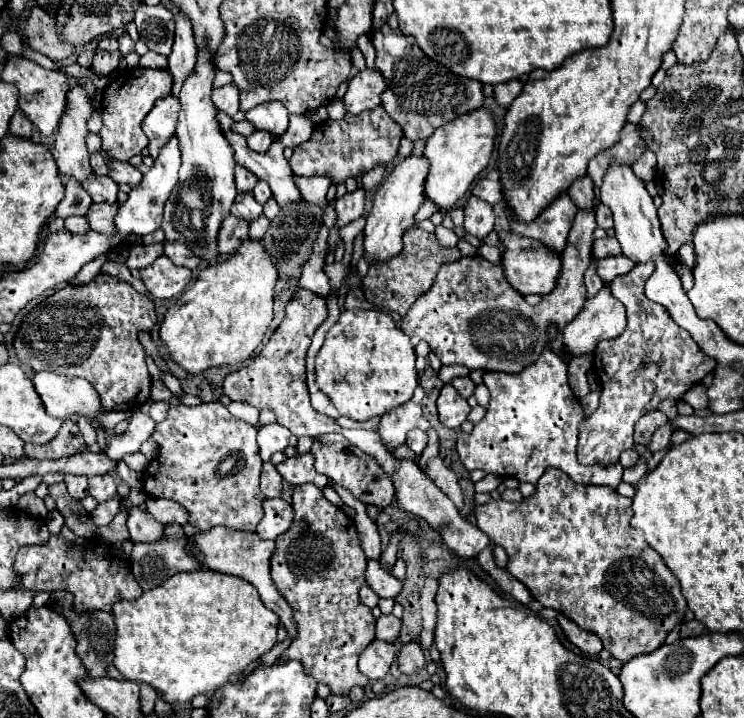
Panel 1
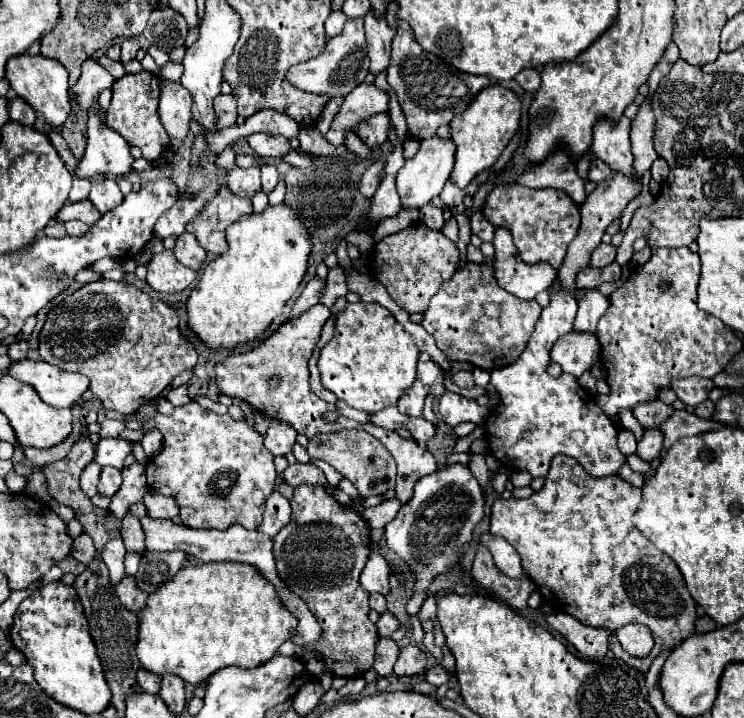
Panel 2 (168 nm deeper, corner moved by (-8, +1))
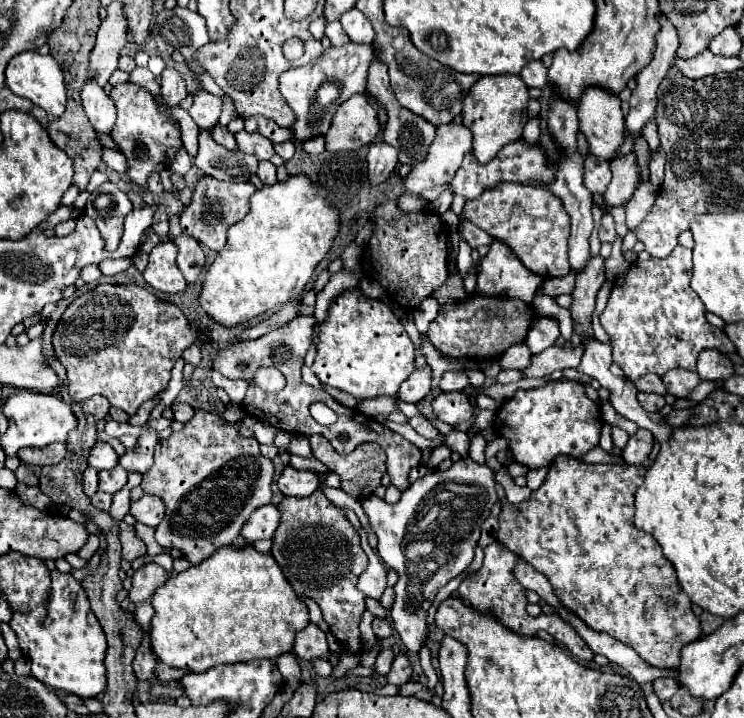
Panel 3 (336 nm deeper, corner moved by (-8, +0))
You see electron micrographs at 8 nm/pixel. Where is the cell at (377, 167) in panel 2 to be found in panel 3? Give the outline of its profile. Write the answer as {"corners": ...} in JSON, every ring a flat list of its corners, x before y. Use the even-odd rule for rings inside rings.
{"corners":[[385,141,373,143,367,153,367,175,371,185,385,183,397,167,397,149]]}

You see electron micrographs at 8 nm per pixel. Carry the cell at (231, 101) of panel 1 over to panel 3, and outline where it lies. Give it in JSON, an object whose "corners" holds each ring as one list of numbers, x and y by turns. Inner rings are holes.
{"corners":[[199,91,189,109,189,115,199,125,199,129,213,129,221,115,221,97,215,97,207,91]]}

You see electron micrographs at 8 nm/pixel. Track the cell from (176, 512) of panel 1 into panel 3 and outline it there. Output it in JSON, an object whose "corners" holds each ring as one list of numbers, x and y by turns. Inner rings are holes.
{"corners":[[143,495,139,501,131,503,131,515,149,527,157,527,165,517,165,503,155,495]]}

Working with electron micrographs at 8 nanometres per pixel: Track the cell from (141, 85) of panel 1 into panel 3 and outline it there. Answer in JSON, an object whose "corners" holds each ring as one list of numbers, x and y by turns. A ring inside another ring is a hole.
{"corners":[[135,83,115,85,113,91,109,93,109,97,113,99,113,103,117,107,117,121,115,121,115,131,111,133,111,137,117,141,117,145,121,147,123,155,129,161,129,177,137,185,145,185,149,173,153,173,153,171,161,173,161,171,169,169,177,149,181,147,179,127,175,123,171,123,167,117,161,117,157,113,155,97,147,89,135,85]]}

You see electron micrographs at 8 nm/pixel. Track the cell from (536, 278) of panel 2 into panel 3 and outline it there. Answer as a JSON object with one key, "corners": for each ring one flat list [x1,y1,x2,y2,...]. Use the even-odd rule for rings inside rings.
{"corners":[[495,239,489,253,479,265,475,291,483,295,503,295,531,303,541,283,543,279,539,275,527,271,527,267,519,263,517,255,505,243]]}

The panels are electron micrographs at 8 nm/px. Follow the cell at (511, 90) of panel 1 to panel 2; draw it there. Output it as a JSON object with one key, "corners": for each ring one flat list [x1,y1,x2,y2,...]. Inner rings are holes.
{"corners":[[521,70,515,80,527,90,527,92,535,92,541,84,541,78,539,78,539,72,537,70]]}

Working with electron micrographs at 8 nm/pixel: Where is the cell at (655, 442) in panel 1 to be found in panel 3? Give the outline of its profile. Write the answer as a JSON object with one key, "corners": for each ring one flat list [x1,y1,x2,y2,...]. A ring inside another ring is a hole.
{"corners":[[639,429,635,435,631,435,631,439,629,439,627,447,623,449,621,457,629,465,643,465,647,461,647,457,649,457,651,449,653,449,653,443,655,443,655,439,653,439,651,431]]}

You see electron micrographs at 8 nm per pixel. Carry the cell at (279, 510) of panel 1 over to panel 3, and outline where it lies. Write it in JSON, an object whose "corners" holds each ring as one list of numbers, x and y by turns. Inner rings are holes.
{"corners":[[269,503,269,505,259,507,259,511,255,511,255,515,251,515,251,519,247,521,247,527,243,527,241,535,249,543,253,543,257,539,271,539,275,529,279,527,279,523,281,523,279,507]]}

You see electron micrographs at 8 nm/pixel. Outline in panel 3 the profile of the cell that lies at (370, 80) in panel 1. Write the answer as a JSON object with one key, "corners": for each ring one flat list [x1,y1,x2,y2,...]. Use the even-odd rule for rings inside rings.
{"corners":[[365,93,347,99,335,113,329,131,325,133,327,151,355,151,373,143,379,133,377,109]]}

